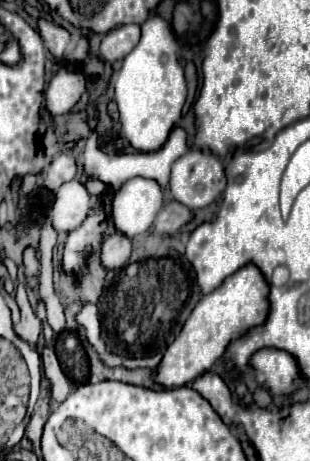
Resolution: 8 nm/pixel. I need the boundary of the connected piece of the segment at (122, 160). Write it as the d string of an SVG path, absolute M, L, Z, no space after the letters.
M175 127L171 131L171 135L169 135L169 139L167 139L167 143L163 145L163 148L153 151L153 153L109 153L109 151L103 151L99 147L99 133L93 133L87 139L83 159L85 159L85 171L91 177L97 177L97 179L105 181L109 187L119 187L121 183L125 183L131 177L142 176L147 179L156 180L164 189L169 183L173 163L184 155L187 150L187 133L181 127Z

